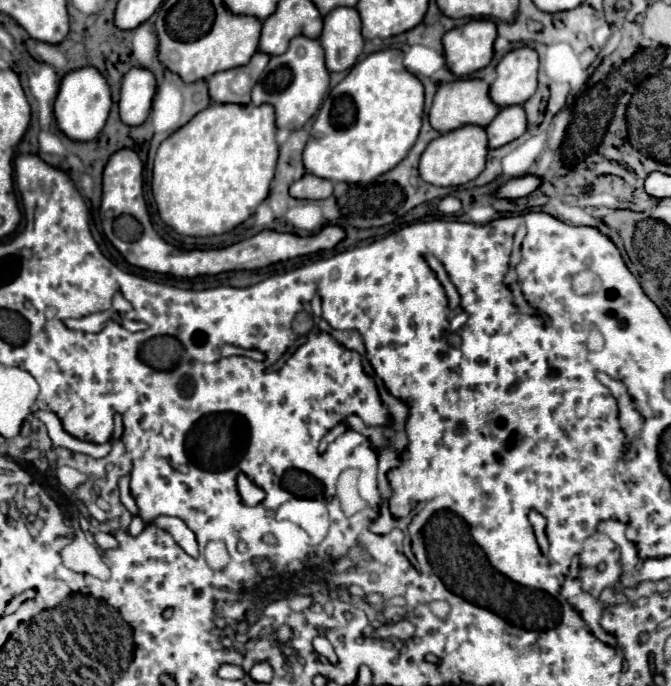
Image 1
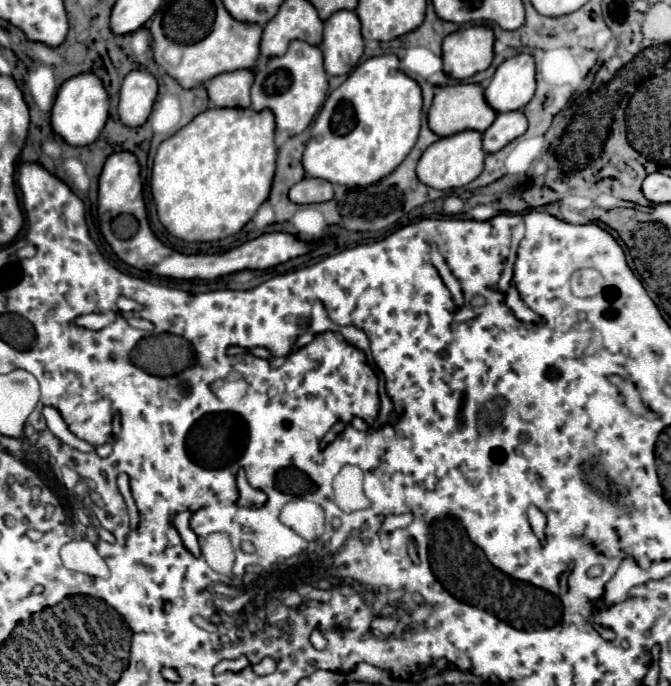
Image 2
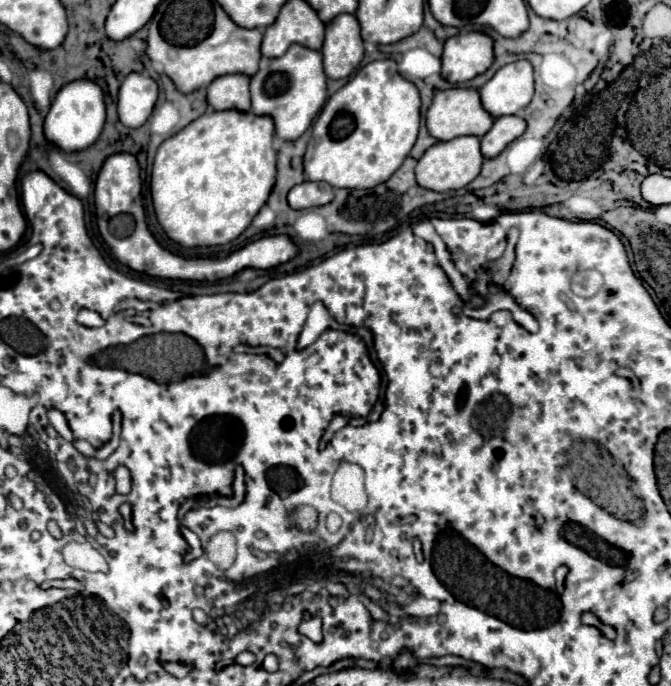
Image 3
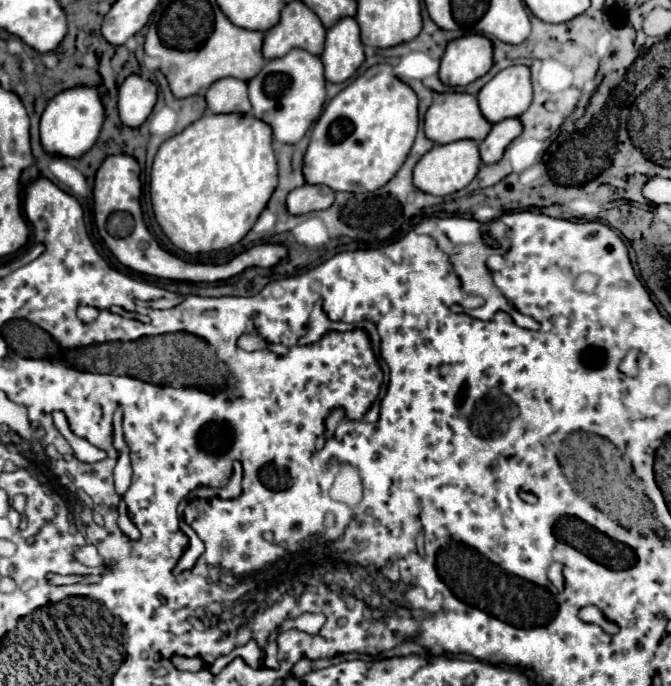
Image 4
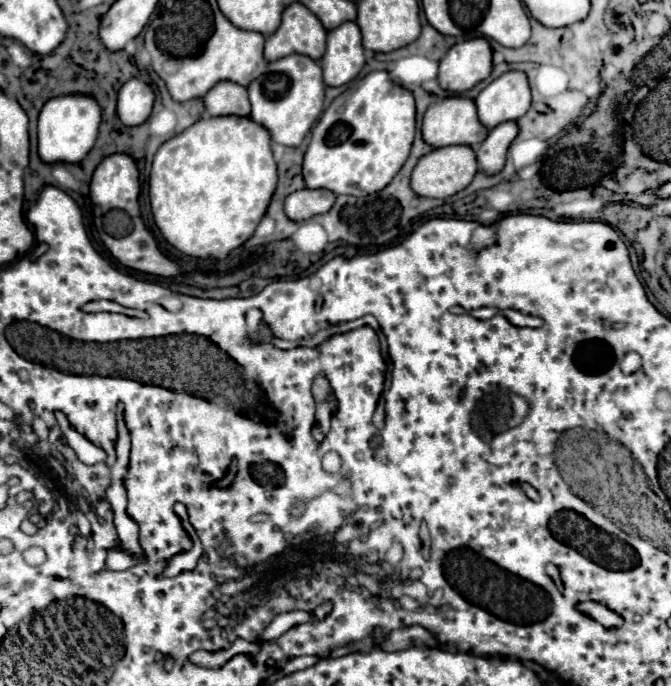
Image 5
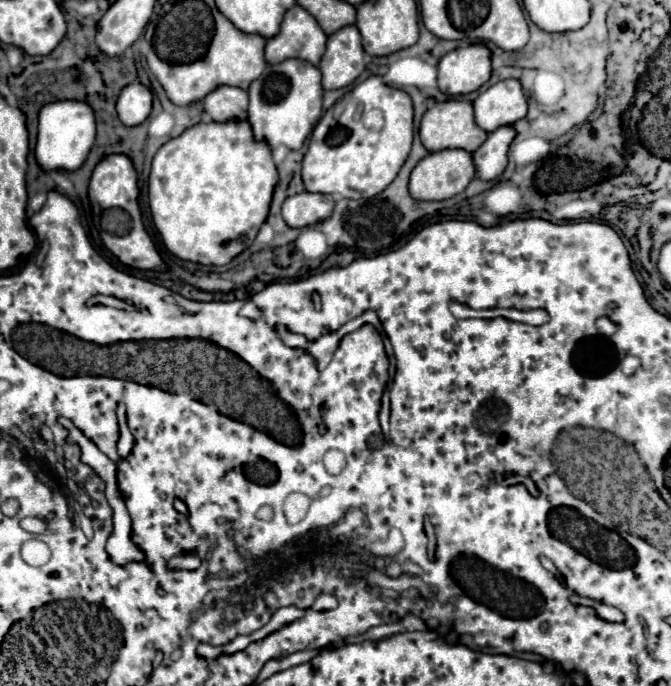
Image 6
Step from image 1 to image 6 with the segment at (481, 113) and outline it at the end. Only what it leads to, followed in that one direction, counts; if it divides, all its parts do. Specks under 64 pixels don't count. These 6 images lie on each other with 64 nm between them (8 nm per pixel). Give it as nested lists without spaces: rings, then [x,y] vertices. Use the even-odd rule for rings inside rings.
[[[446,100],[436,102],[422,118],[420,124],[420,140],[430,152],[438,152],[444,148],[464,148],[468,152],[474,152],[488,134],[474,122],[474,108],[466,100]]]

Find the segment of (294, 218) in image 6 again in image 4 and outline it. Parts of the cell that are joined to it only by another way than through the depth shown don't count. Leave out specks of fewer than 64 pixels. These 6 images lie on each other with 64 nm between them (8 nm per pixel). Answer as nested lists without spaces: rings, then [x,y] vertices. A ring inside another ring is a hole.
[[[304,184],[294,188],[288,198],[288,212],[290,214],[308,214],[314,210],[326,210],[334,202],[334,190],[320,184]]]

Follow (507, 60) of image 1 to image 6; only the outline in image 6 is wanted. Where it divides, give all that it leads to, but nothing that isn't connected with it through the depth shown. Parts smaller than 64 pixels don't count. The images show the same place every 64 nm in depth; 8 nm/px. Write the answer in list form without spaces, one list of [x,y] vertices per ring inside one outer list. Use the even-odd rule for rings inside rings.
[[[506,78],[492,84],[474,100],[476,124],[486,132],[524,118],[528,112],[528,100],[518,78]]]

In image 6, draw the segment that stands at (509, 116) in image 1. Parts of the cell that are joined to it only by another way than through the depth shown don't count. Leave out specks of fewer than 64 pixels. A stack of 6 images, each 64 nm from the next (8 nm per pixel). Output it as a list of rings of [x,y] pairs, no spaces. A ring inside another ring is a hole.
[[[500,126],[490,132],[486,142],[474,152],[476,172],[482,180],[498,178],[508,164],[508,146],[514,140],[516,130],[512,126]]]

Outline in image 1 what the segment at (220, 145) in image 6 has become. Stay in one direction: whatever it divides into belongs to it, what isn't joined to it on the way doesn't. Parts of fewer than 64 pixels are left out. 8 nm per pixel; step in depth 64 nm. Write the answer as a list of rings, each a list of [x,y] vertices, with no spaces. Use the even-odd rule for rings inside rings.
[[[218,104],[198,112],[188,124],[168,136],[154,158],[152,192],[158,204],[160,218],[178,234],[184,236],[212,236],[232,230],[242,224],[256,206],[268,196],[270,182],[278,160],[274,108],[270,104]]]

